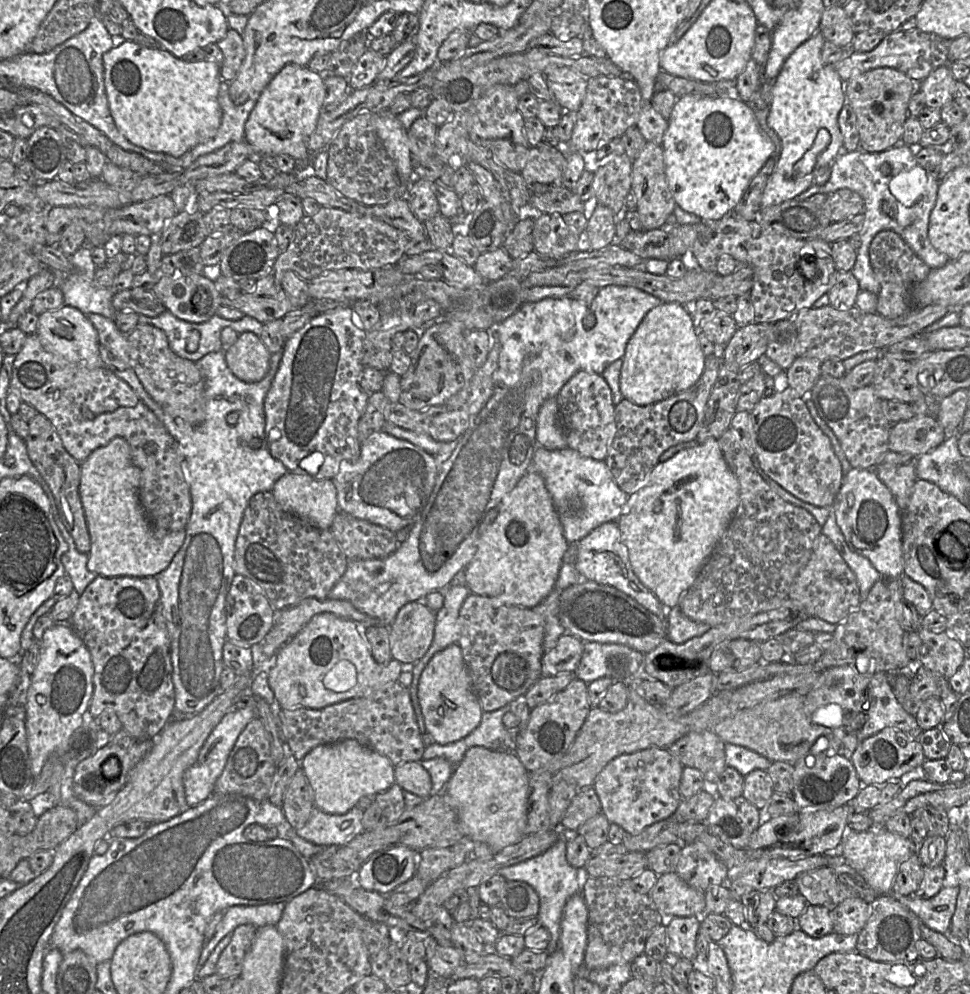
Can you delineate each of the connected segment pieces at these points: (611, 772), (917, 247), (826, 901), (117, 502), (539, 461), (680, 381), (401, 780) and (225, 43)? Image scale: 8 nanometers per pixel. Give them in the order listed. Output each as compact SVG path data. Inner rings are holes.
M648 747L615 757L601 770L593 783L602 813L610 823L621 826L627 835L638 835L648 826L672 817L683 799L680 793L683 768L667 748Z
M899 143L880 153L868 153L860 148L852 152L841 152L830 168L829 180L824 185L812 185L793 200L806 201L817 193L829 195L840 189L849 189L862 197L864 224L859 232L861 246L857 249L856 262L851 269L861 290L870 291L876 295L880 292L880 283L870 264L869 249L873 238L881 231L894 231L900 235L931 269L941 268L950 261L945 254L933 247L928 238L930 214L936 205L941 181L937 174L932 174L917 163L915 148ZM884 201L895 206L894 218L882 212L881 205Z
M828 866L799 874L795 879L799 895L809 905L830 907L832 899L839 895L836 873Z
M122 437L97 448L81 463L80 497L91 542L87 562L90 572L104 577L155 577L170 565L183 545L185 529L158 533L153 528L139 500L139 484L140 471L132 461L129 443Z
M538 444L527 472L542 476L569 543L579 541L605 522L617 521L628 500L604 460L584 457L570 447L549 450Z
M665 302L645 315L628 341L622 359L621 393L632 403L645 406L692 387L704 371L706 356L688 308L677 302Z
M408 761L395 767L396 782L404 791L422 798L432 795L432 780L421 761Z
M229 29L226 36L216 43L223 52L223 61L220 66L221 79L226 82L233 81L245 59L243 37L234 29Z

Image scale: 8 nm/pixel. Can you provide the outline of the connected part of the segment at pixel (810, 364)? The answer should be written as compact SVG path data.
M798 356L785 371L788 385L804 400L821 376L821 361Z

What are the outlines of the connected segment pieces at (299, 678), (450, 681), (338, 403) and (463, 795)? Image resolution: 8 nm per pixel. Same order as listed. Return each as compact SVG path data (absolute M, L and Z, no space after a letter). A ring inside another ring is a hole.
M332 613L314 616L295 637L279 650L271 664L268 682L279 706L282 709L322 709L353 698L366 697L387 683L398 681L403 672L403 664L393 658L388 664L379 664L374 659L365 639L364 629L365 626Z
M457 643L436 653L429 661L419 680L418 700L426 730L438 744L456 742L469 735L479 725L483 709Z
M343 305L325 313L316 314L305 326L294 332L289 338L286 339L279 368L264 400L264 413L266 421L265 435L269 451L274 458L281 461L285 465L288 471L308 475L306 470L302 467L302 462L305 459L312 459L315 461L315 456L313 456L313 453L321 453L324 457L323 464L315 475L310 476L314 477L315 479L332 480L338 474L342 461L355 462L359 459L362 442L359 439L358 423L365 411L369 396L372 394L366 392L360 386L361 374L365 368L362 359L366 334L367 331L364 330L356 320L355 312L353 311L352 307L350 305Z
M474 746L467 750L462 761L455 766L444 792L455 801L465 838L484 842L498 853L526 836L530 790L531 773L514 752Z

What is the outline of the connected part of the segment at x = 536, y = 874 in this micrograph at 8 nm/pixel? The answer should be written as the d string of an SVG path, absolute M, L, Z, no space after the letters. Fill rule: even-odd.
M561 832L554 845L544 853L498 871L507 881L526 882L537 892L540 899L540 909L537 919L539 924L545 927L551 936L551 940L546 949L547 955L552 954L557 948L562 914L567 900L571 896L581 892L580 880L584 880L587 877L587 871L585 869L576 869L567 861L567 839L568 833Z

